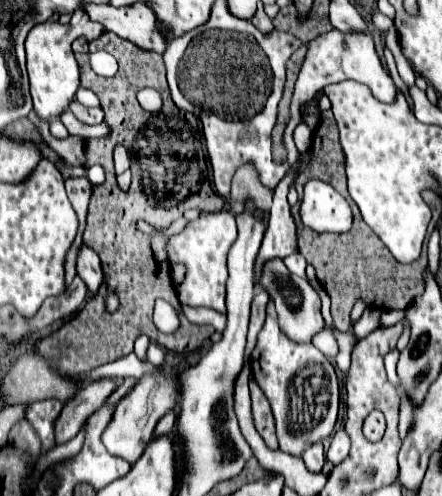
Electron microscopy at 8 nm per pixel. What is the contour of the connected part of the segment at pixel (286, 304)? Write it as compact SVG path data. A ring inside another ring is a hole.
M275 258L271 262L267 262L267 266L263 268L263 278L261 278L261 286L269 290L269 296L275 302L277 314L279 314L279 326L283 328L283 332L299 344L311 344L313 338L325 330L325 320L321 316L321 298L315 292L315 288L299 276L289 276L289 270L285 268L283 260Z

